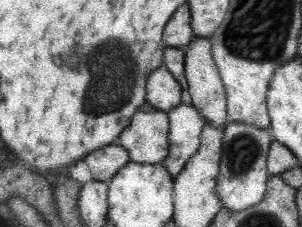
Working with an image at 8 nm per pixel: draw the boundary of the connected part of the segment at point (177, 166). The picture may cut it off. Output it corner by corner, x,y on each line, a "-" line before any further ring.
185,103
171,109
168,114
170,148
169,156
162,165
177,178
186,168
190,158
201,148
201,134
207,122
198,107

